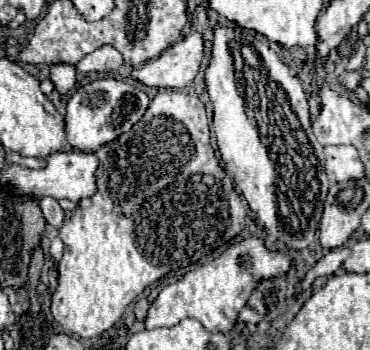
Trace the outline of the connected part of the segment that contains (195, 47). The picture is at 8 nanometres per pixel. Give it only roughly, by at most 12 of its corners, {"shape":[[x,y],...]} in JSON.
{"shape":[[191,32],[131,76],[145,86],[181,90],[203,58]]}

